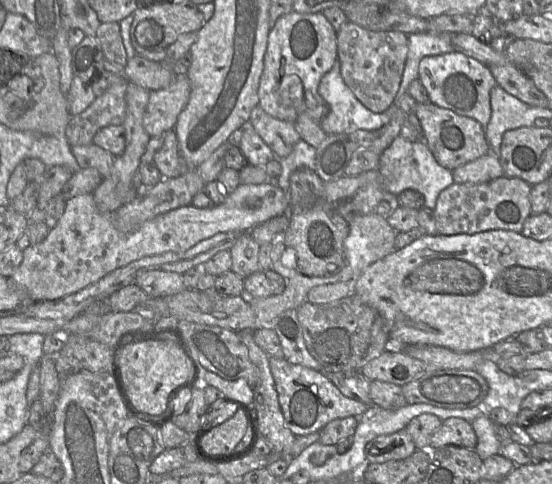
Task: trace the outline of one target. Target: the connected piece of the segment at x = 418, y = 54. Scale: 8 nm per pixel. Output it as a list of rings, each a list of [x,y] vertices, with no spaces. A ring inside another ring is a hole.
[[[414,33],[408,35],[409,50],[407,54],[407,60],[402,75],[401,84],[396,95],[396,100],[401,98],[409,88],[409,85],[414,80],[418,80],[419,76],[419,63],[420,61],[427,56],[442,55],[445,53],[450,53],[456,51],[452,42],[452,34],[438,34],[438,33]]]

